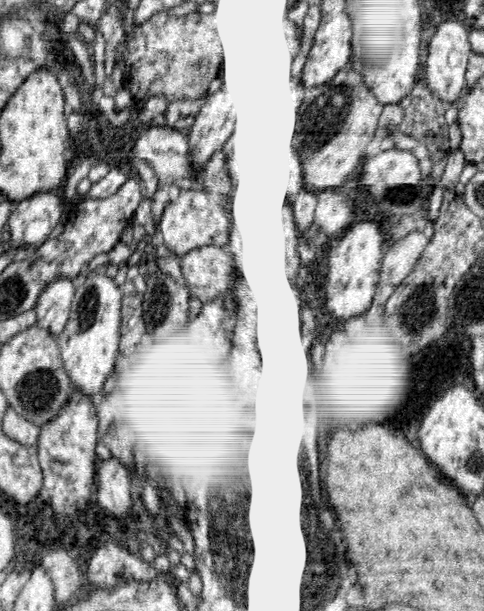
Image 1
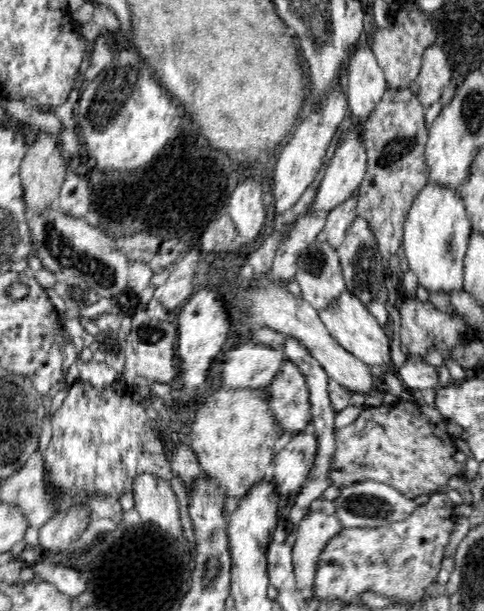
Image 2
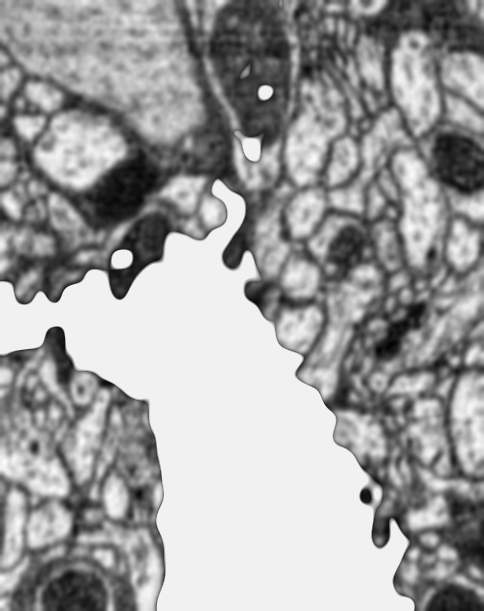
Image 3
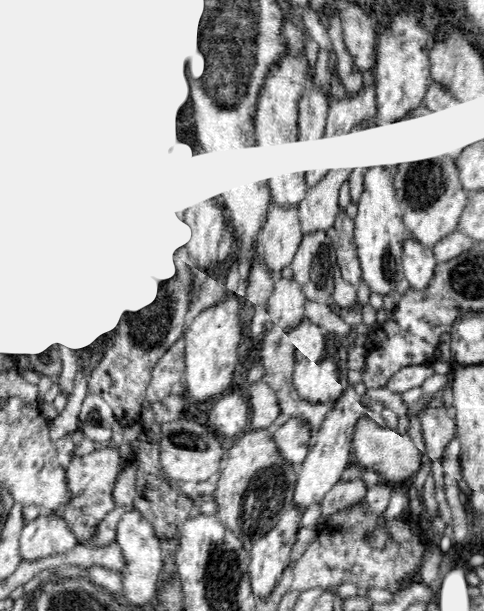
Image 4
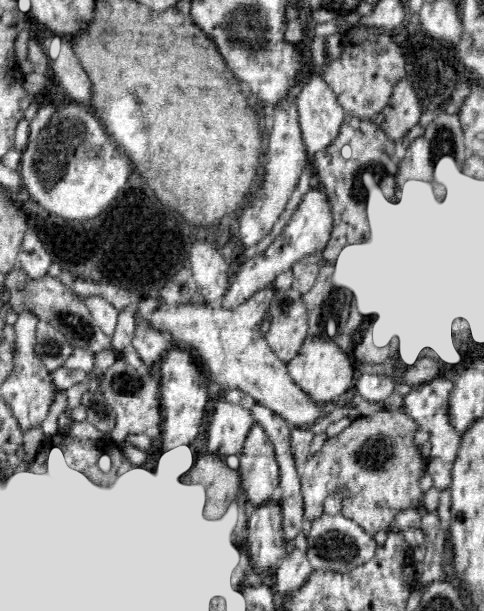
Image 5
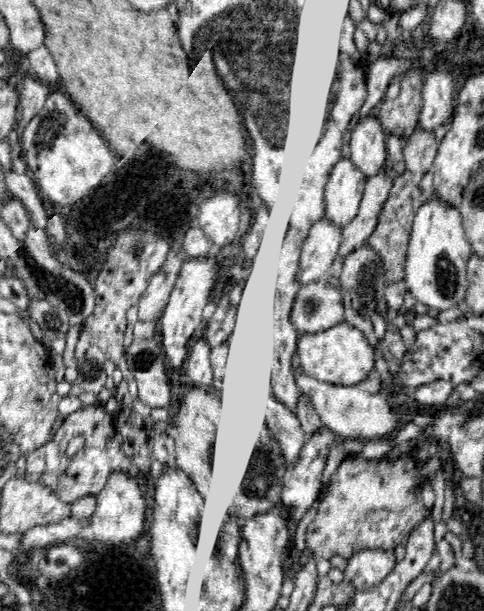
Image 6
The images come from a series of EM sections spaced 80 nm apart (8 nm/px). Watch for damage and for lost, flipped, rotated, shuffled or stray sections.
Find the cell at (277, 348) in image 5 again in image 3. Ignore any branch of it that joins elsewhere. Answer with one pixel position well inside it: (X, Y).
(301, 282)

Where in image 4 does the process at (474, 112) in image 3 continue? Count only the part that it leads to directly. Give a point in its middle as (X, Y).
(440, 102)

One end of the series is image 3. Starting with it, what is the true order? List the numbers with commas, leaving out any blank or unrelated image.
3, 4, 1, 6, 2, 5

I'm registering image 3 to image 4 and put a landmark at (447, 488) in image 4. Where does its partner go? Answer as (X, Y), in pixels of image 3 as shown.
(406, 460)

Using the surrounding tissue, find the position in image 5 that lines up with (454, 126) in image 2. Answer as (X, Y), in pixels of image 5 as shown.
(423, 154)

